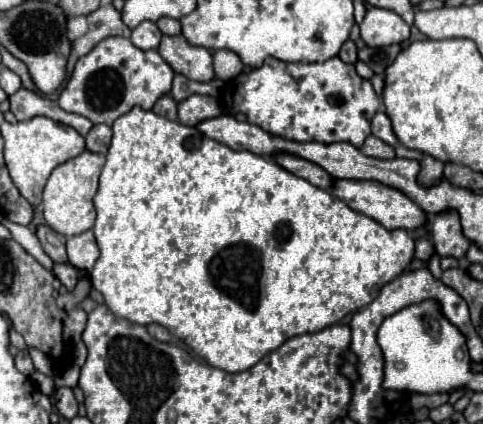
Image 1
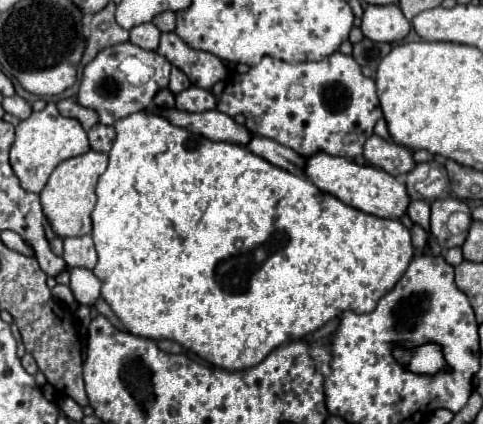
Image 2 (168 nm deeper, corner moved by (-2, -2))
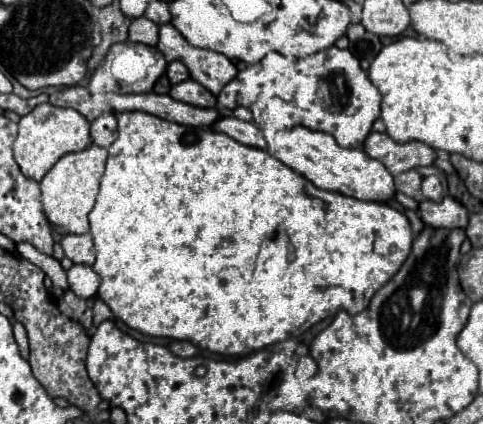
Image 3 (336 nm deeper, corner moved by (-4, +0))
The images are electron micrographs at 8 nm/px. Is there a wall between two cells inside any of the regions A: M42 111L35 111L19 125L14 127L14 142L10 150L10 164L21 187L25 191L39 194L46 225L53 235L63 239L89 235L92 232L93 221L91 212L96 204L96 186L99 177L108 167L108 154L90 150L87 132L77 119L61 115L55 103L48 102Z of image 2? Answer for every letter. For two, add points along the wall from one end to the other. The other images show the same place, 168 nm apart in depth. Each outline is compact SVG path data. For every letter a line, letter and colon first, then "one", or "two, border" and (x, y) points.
A: two, border (90, 150), (63, 160), (50, 173), (39, 194)

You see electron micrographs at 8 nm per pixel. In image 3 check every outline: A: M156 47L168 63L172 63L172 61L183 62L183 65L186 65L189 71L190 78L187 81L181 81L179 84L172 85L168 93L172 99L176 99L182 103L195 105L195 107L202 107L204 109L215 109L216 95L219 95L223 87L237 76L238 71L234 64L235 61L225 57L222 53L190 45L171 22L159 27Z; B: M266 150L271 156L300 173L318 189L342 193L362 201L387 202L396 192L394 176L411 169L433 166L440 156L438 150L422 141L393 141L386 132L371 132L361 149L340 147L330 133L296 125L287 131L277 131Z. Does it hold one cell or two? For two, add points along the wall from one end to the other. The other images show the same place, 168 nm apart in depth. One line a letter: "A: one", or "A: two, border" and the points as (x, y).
A: two, border (190, 78), (196, 80), (215, 96)
B: two, border (362, 147), (369, 156), (376, 158), (393, 176)

